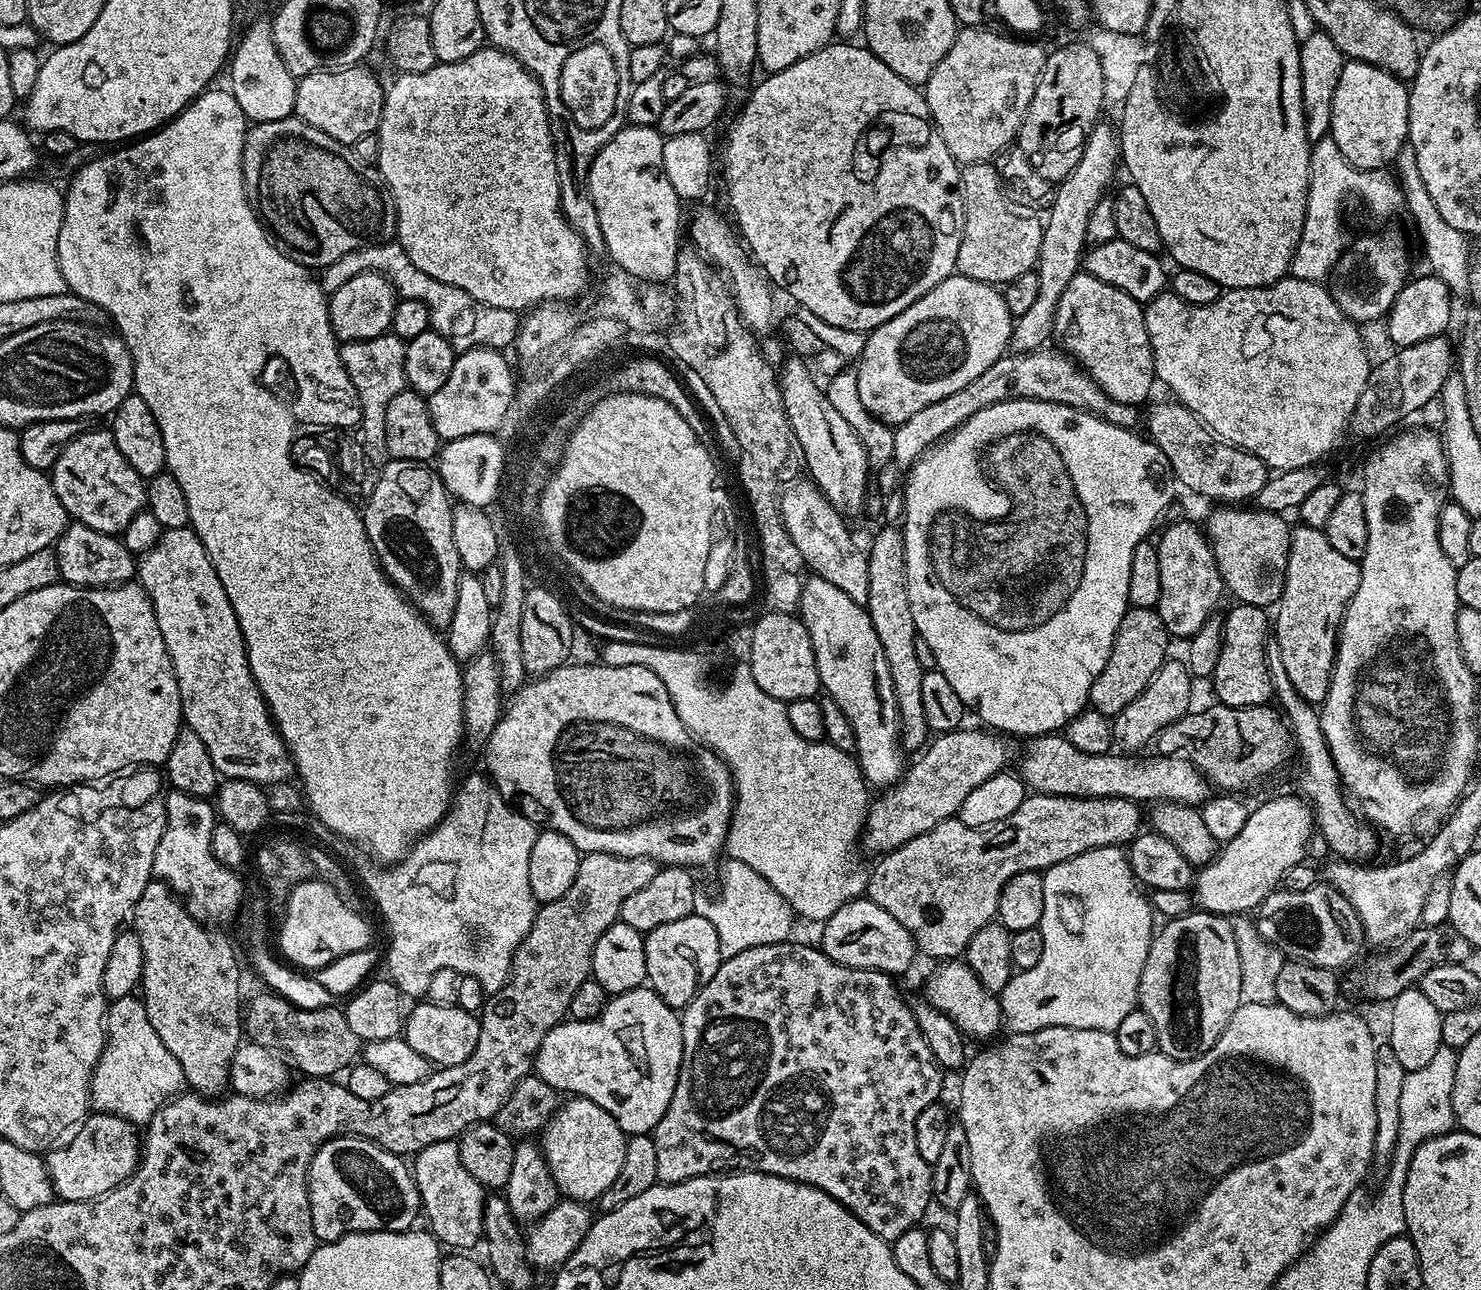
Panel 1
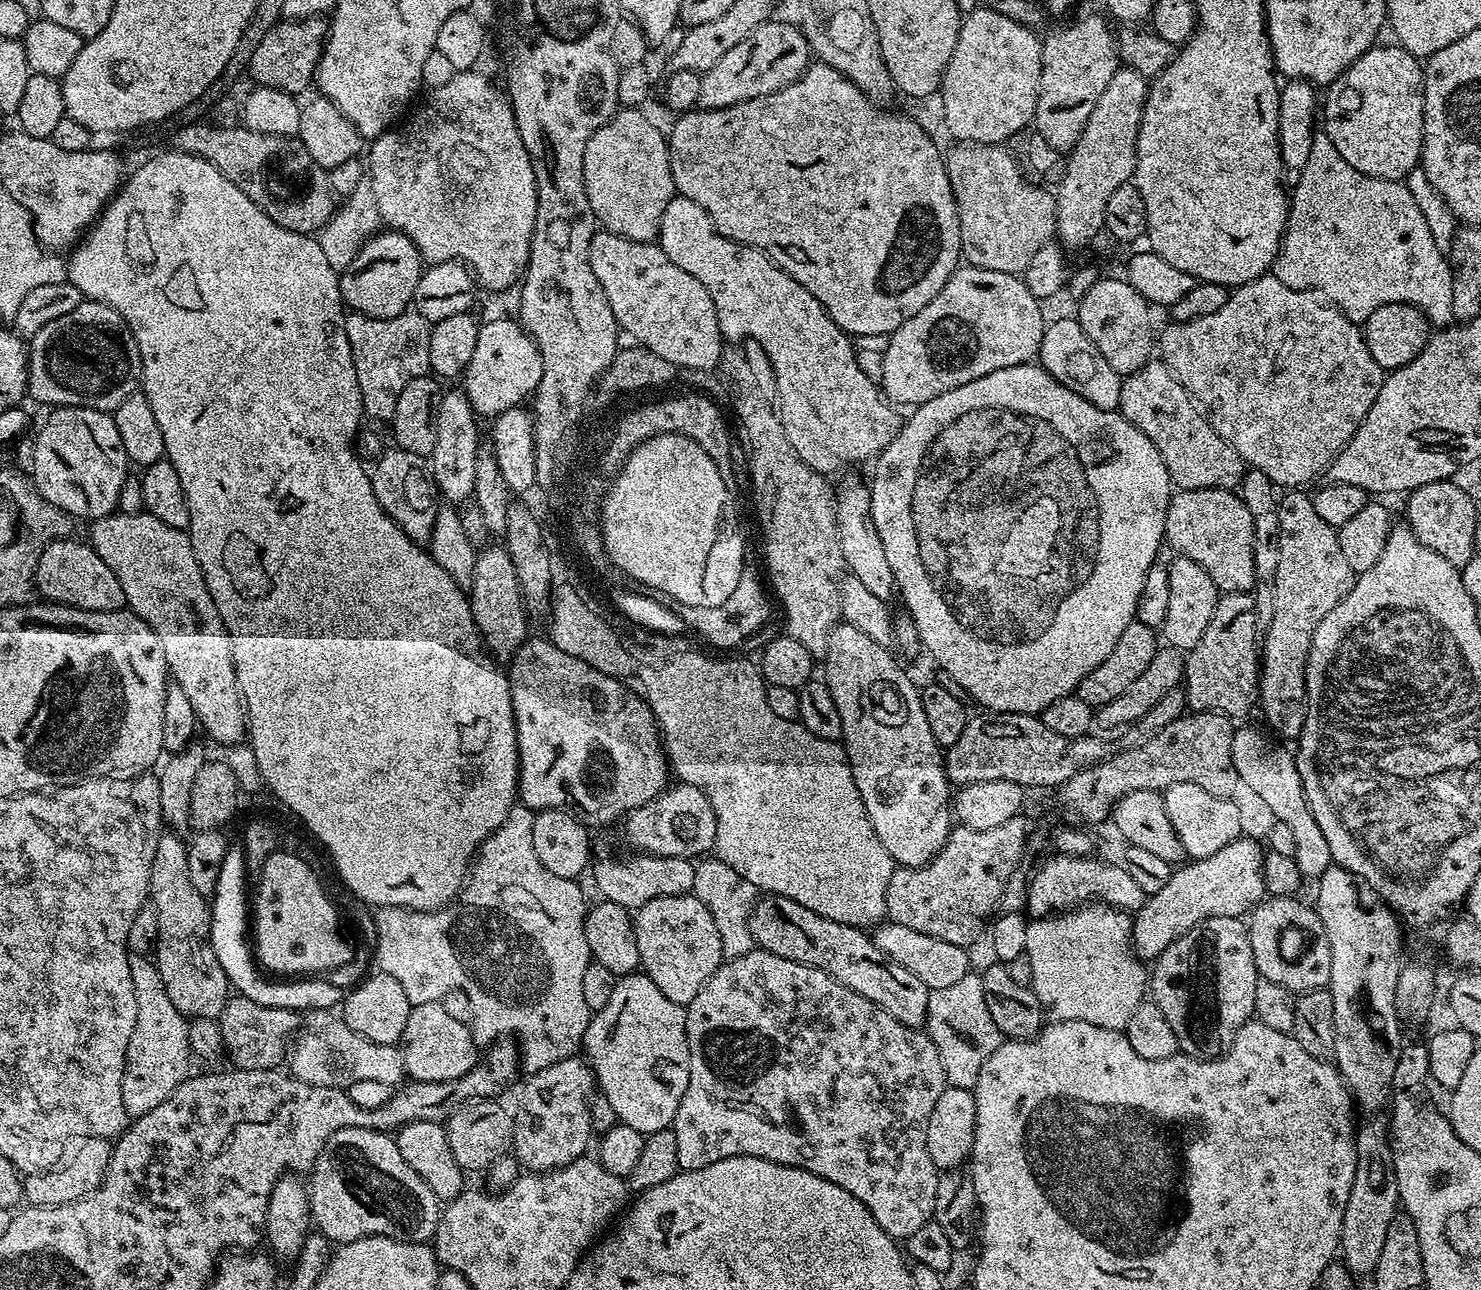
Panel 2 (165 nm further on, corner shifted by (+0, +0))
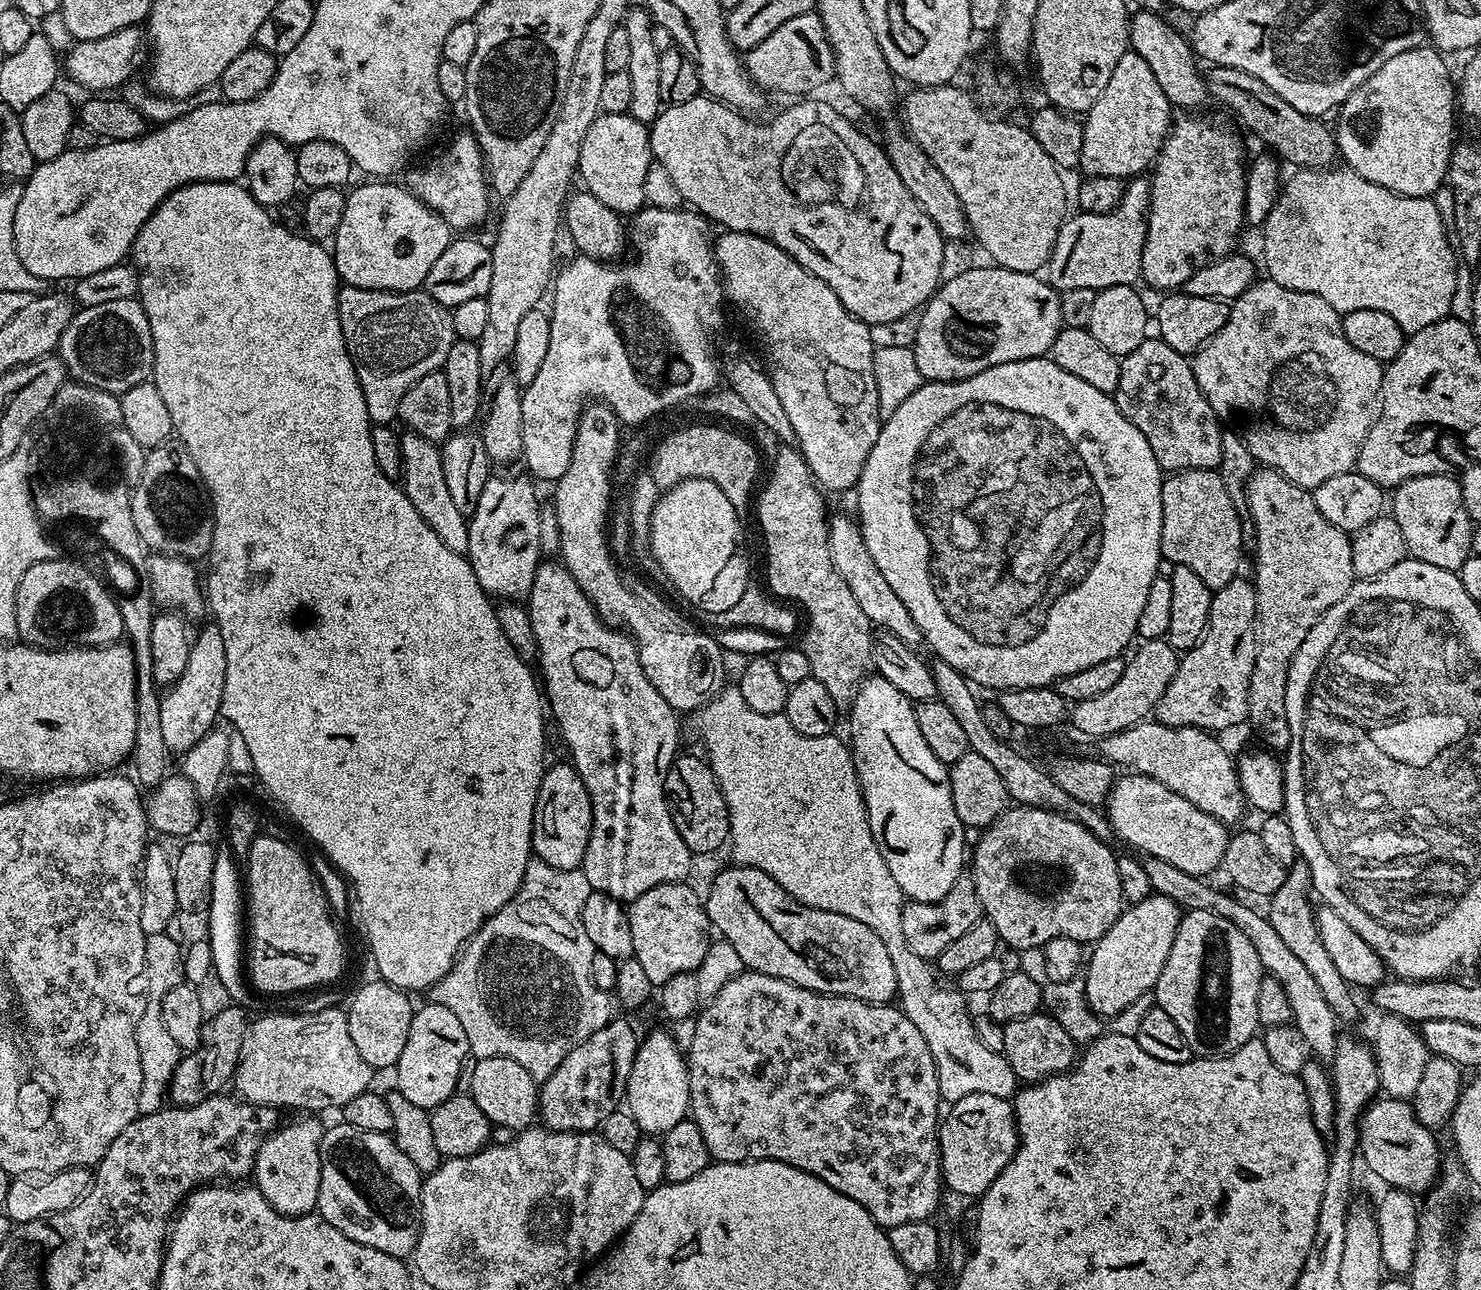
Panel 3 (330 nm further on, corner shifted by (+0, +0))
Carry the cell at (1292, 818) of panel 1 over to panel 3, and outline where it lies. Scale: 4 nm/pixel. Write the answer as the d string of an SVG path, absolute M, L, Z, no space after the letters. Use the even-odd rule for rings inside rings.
M1153 894L1142 902L1128 904L1114 926L1110 926L1110 930L1091 945L1092 957L1087 957L1082 987L1084 999L1097 1016L1117 1016L1155 989L1158 974L1162 974L1162 966L1166 966L1170 946L1174 946L1174 934L1180 925L1181 915L1182 908L1175 900Z

